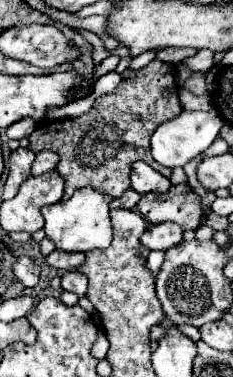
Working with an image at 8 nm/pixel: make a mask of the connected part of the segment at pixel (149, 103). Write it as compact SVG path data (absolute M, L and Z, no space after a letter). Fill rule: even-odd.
M155 59L147 67L139 69L135 77L123 79L113 93L97 97L91 111L79 117L45 119L37 123L35 131L29 135L29 149L51 149L59 155L59 175L65 181L63 199L69 199L85 185L93 185L111 197L121 197L131 187L129 171L135 161L147 161L161 175L170 178L172 170L159 165L151 157L149 139L163 121L169 121L183 111L177 95L179 83L175 75L175 65Z

